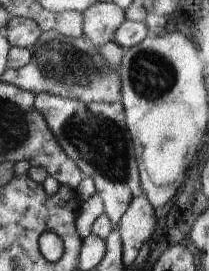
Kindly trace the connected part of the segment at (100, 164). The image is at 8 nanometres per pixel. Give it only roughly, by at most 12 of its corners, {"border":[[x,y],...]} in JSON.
{"border":[[122,102],[34,107],[120,227],[143,195]]}

